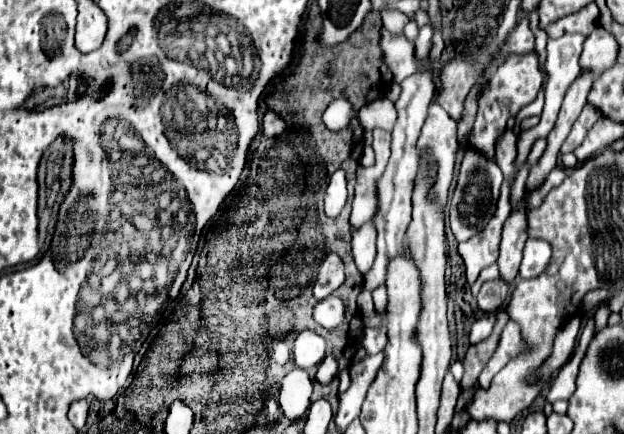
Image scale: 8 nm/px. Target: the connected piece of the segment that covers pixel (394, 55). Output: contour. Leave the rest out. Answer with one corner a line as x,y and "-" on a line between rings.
385,29
385,39
381,39
379,47
383,51
383,59
393,75
394,82
402,82
415,72
415,49
405,35
395,35

